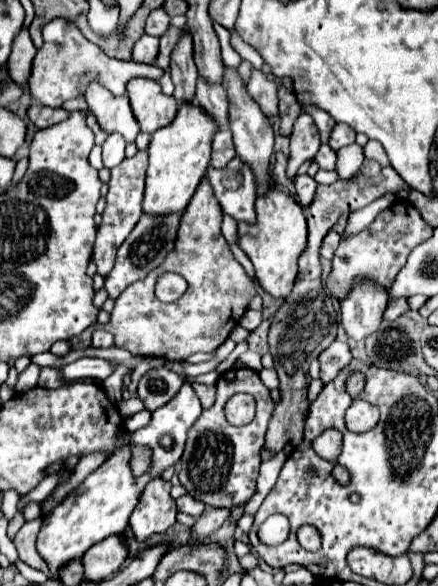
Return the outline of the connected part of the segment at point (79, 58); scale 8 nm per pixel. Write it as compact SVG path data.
M53 19L51 23L47 23L47 27L43 27L43 47L35 55L27 85L35 101L49 107L61 107L65 101L85 95L85 89L91 83L99 83L115 97L121 97L125 95L127 83L135 77L159 81L163 77L163 69L157 65L107 57L97 45L89 43L75 25L67 23L65 19Z

